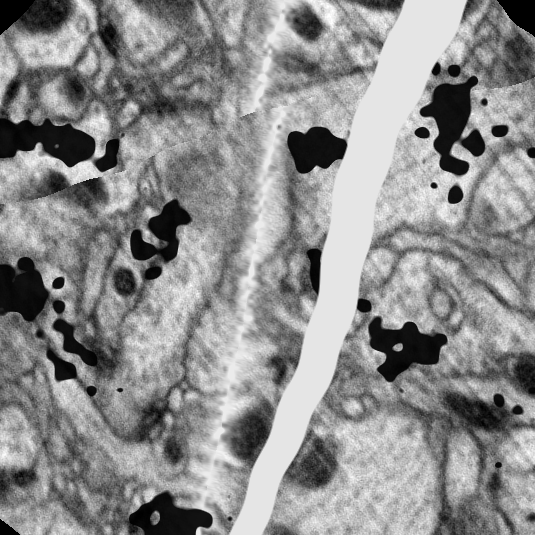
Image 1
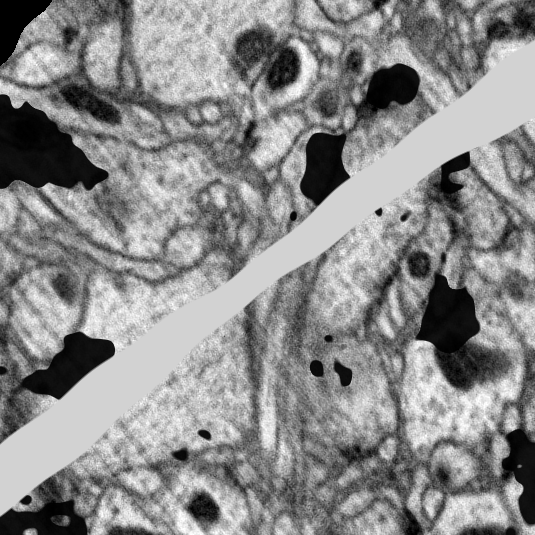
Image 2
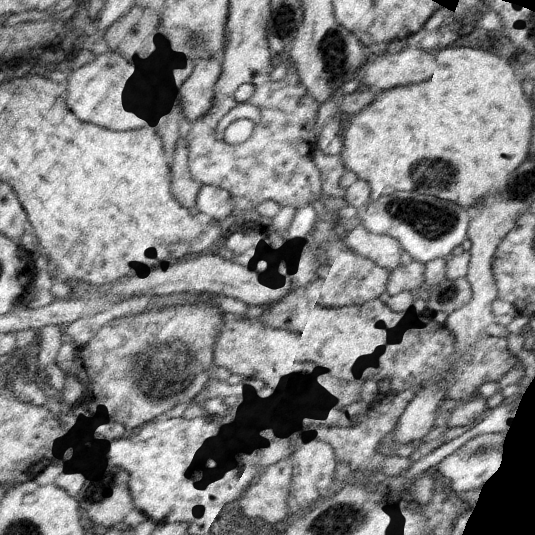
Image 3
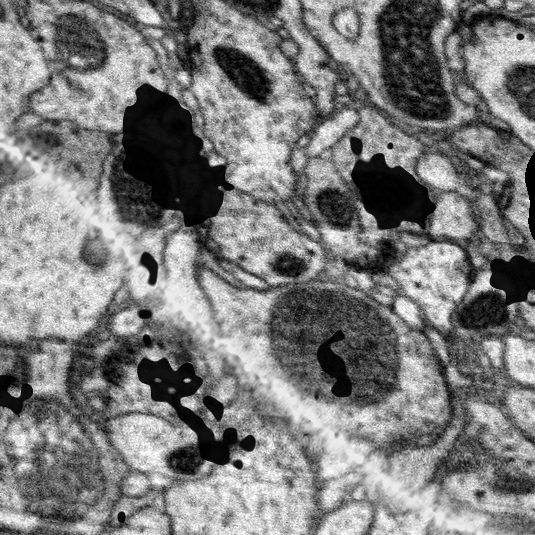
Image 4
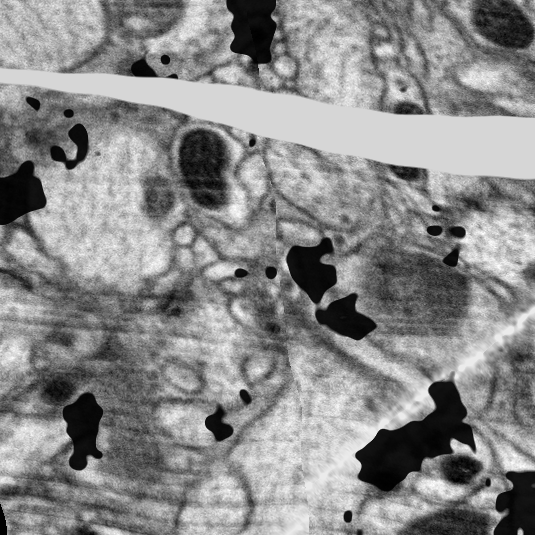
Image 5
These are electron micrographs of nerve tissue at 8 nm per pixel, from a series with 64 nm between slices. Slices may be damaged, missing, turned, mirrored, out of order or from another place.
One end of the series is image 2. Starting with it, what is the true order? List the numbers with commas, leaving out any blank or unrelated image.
2, 1, 3, 5, 4

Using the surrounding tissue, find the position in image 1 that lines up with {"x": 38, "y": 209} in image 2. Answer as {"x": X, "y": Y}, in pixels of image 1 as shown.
{"x": 509, "y": 291}

